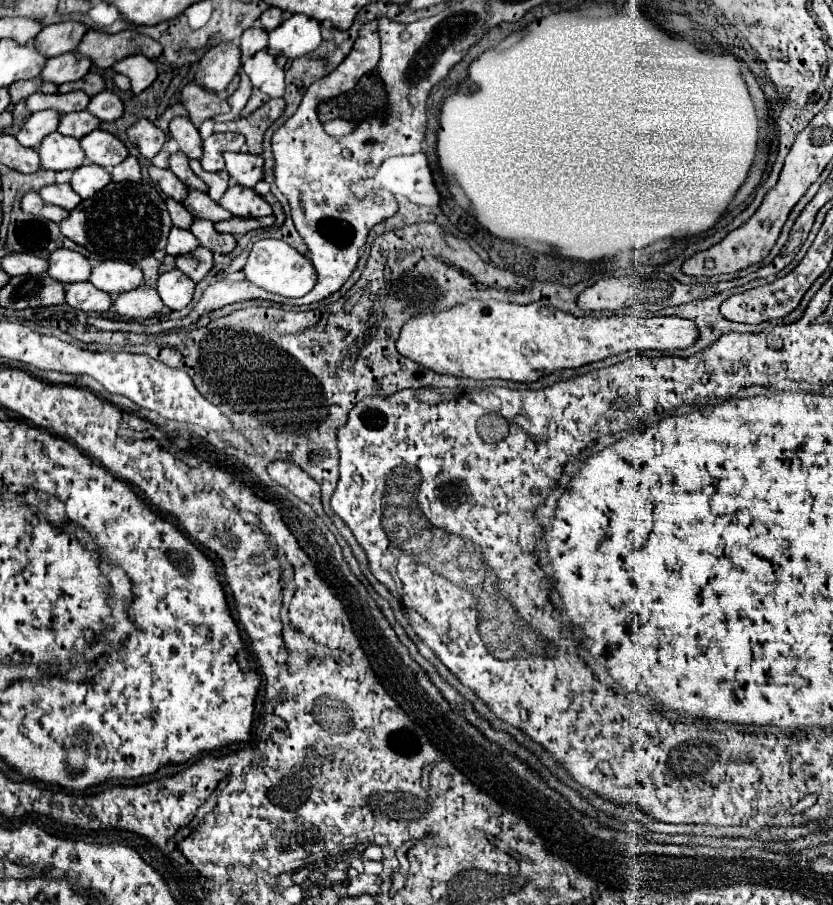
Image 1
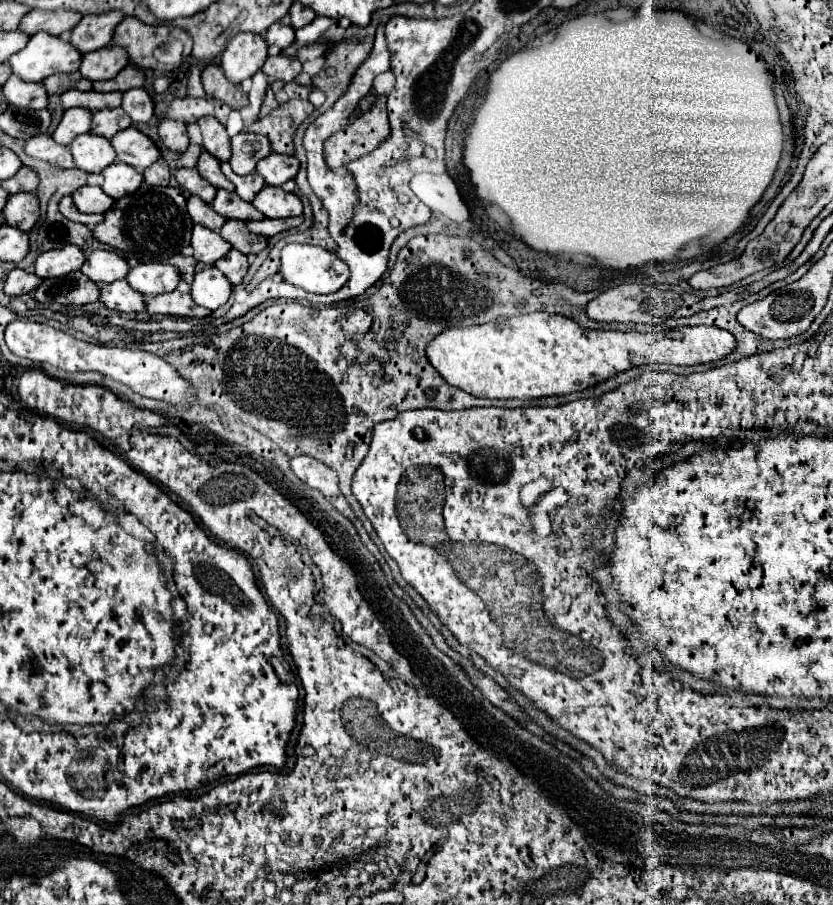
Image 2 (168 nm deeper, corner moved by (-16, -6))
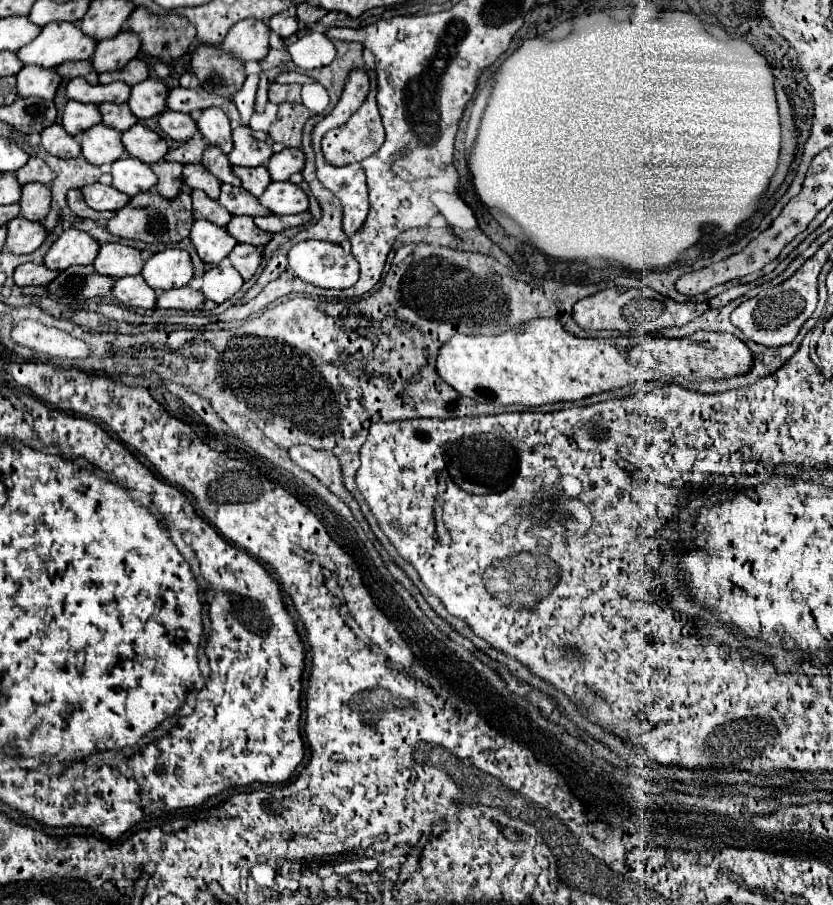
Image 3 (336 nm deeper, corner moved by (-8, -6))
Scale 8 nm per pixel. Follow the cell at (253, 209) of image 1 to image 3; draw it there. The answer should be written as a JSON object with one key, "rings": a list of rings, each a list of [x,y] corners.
{"rings":[[[272,182],[258,198],[272,214],[300,214],[308,208],[308,196],[292,182]]]}

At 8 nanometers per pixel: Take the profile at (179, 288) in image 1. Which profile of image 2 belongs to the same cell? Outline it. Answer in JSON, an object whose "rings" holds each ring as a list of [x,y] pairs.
{"rings":[[[210,266],[202,272],[196,272],[190,292],[198,306],[216,310],[228,302],[232,294],[232,284],[220,270],[216,270],[216,266]]]}

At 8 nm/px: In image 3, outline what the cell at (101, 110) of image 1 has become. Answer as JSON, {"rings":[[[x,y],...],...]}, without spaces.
{"rings":[[[148,78],[132,86],[132,92],[128,98],[130,112],[136,114],[136,118],[140,120],[148,120],[166,108],[166,94],[168,94],[168,88],[164,86],[162,80]]]}

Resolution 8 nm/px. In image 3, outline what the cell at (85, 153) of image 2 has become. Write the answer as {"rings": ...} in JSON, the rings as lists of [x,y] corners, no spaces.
{"rings":[[[102,124],[92,126],[88,132],[82,134],[80,146],[82,146],[82,156],[86,158],[86,162],[94,166],[110,164],[124,156],[120,132],[112,130],[110,126],[102,126]]]}

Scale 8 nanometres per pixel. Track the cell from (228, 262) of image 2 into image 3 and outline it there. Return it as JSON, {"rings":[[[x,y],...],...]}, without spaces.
{"rings":[[[236,244],[236,248],[228,254],[226,260],[238,270],[238,274],[240,274],[244,280],[250,280],[252,274],[256,272],[258,264],[260,264],[260,258],[262,258],[262,252],[256,250],[254,246]]]}

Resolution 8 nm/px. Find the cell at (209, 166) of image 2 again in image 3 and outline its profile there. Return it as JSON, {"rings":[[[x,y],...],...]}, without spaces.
{"rings":[[[208,146],[204,150],[204,156],[202,156],[202,166],[214,174],[222,184],[230,184],[230,186],[240,186],[240,180],[232,174],[230,170],[230,162],[228,158],[222,154],[222,150],[216,150],[214,146]]]}

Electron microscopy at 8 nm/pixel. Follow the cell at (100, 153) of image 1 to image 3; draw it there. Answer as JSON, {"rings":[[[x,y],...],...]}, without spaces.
{"rings":[[[134,124],[130,130],[122,132],[122,144],[130,156],[142,160],[144,164],[154,164],[162,160],[168,150],[166,142],[156,132],[142,124]]]}

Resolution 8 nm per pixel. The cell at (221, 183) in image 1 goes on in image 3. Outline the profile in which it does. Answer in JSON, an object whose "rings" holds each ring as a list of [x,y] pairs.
{"rings":[[[234,166],[232,172],[240,178],[242,188],[254,196],[260,196],[266,190],[266,186],[272,182],[268,178],[268,170],[264,170],[264,166],[258,166],[258,168],[240,168],[240,166],[236,168]]]}

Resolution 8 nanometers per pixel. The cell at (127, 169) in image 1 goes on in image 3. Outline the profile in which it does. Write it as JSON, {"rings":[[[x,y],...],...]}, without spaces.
{"rings":[[[156,162],[152,164],[152,170],[158,178],[158,184],[154,186],[156,192],[162,194],[164,198],[174,198],[182,188],[182,180],[180,180],[182,166],[176,162]]]}

